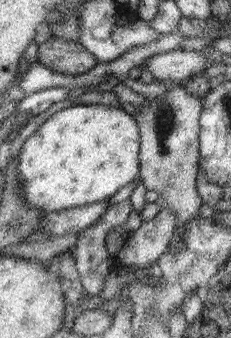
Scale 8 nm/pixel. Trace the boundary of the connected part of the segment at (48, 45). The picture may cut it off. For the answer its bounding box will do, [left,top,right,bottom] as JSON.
[37,37,99,75]

